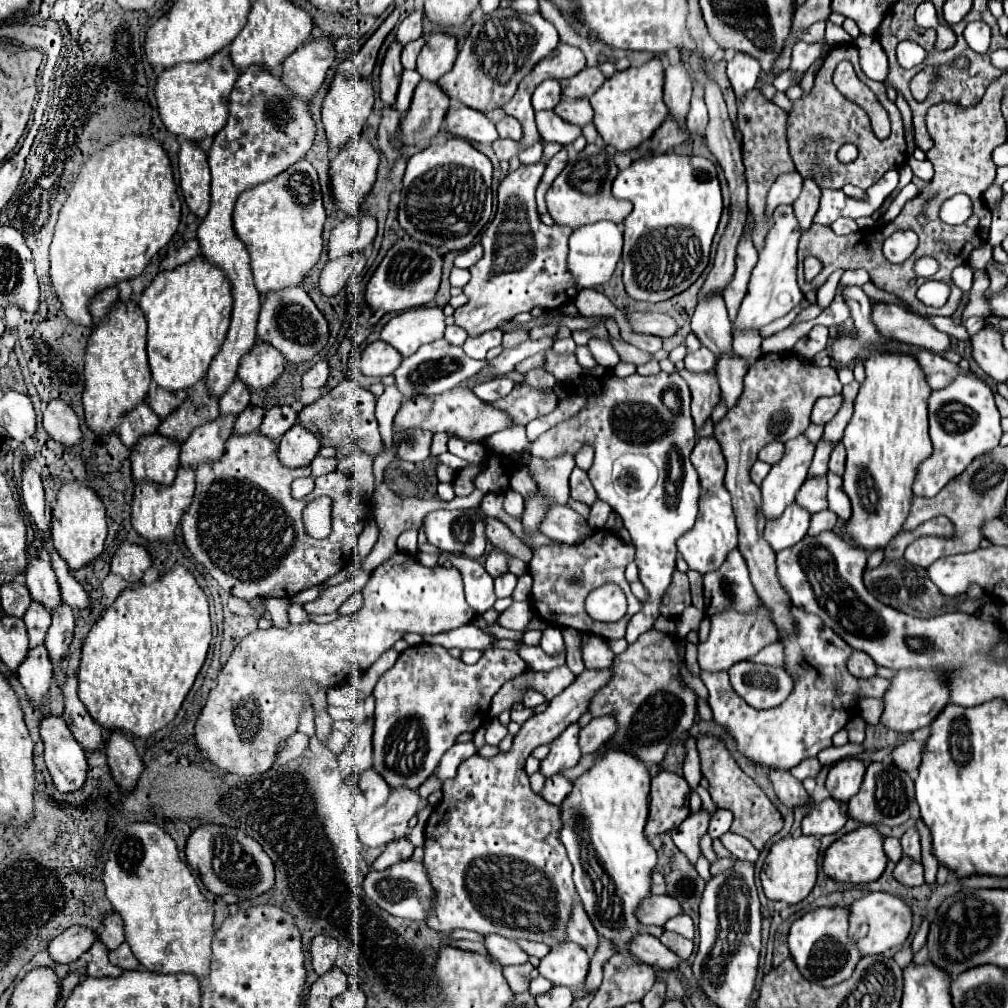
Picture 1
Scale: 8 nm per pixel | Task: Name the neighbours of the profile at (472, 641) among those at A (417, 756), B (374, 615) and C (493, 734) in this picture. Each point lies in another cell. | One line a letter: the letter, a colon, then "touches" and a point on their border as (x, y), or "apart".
A: touches (436, 644)
B: touches (447, 630)
C: apart

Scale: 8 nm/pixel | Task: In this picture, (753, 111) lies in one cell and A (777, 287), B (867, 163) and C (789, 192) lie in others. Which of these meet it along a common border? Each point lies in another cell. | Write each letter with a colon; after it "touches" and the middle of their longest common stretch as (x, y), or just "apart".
A: touches (766, 233)
B: touches (787, 142)
C: touches (770, 187)

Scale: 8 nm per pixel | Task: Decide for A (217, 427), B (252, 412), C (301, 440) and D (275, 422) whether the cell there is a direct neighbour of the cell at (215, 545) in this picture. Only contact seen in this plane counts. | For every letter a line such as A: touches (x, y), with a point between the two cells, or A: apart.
A: touches (219, 456)
B: touches (246, 433)
C: touches (285, 464)
D: touches (267, 436)

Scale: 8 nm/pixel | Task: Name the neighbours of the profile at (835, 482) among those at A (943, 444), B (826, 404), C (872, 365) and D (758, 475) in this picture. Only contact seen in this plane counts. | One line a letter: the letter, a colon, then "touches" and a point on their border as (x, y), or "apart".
A: apart
B: apart
C: touches (848, 498)
D: apart

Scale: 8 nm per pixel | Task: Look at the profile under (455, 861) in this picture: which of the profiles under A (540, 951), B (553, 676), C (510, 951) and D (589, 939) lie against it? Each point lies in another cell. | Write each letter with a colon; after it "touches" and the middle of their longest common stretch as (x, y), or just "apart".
A: touches (535, 941)
B: touches (564, 689)
C: touches (501, 935)
D: touches (567, 918)

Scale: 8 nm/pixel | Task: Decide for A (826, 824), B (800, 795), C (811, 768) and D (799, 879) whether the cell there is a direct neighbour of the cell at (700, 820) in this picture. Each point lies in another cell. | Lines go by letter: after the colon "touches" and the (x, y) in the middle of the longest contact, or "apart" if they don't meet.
A: apart
B: apart
C: apart
D: apart

